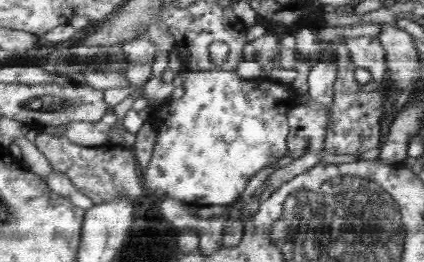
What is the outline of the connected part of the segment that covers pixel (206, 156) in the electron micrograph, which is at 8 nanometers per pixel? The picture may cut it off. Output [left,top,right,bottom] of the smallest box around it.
[142,68,299,209]

